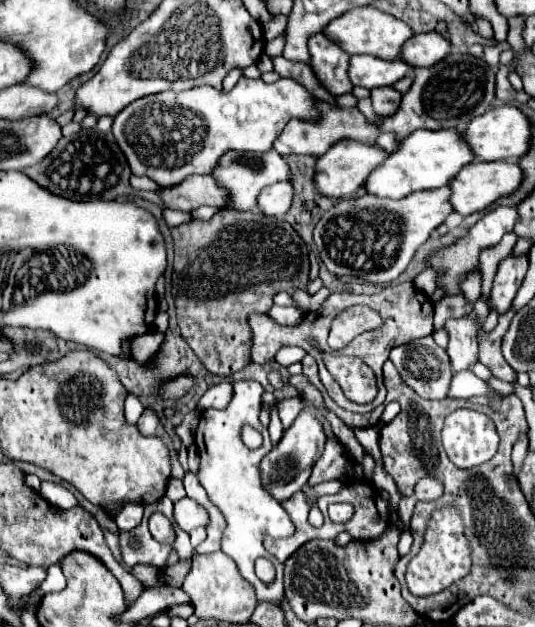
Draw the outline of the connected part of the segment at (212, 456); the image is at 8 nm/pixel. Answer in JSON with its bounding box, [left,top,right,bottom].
[195,380,295,606]

